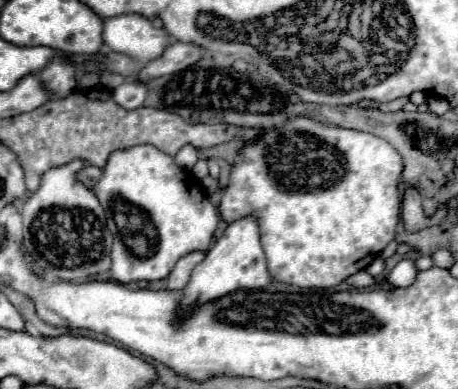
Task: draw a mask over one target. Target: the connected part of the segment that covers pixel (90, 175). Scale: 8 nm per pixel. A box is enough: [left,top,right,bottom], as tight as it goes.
[79,167,103,189]

